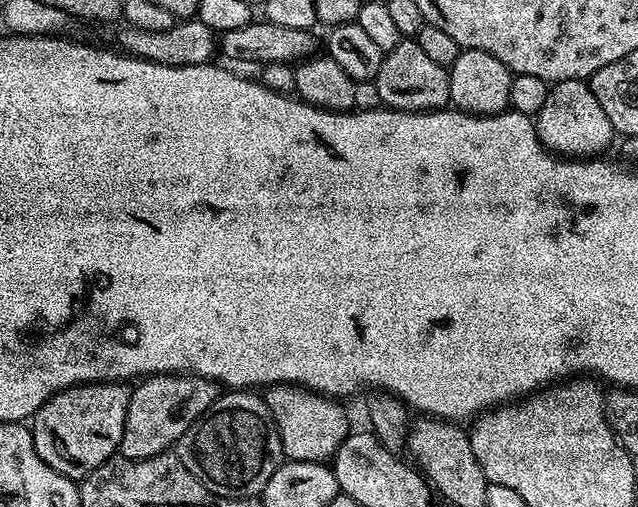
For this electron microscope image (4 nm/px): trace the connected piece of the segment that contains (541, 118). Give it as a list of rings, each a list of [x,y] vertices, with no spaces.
[[[568,79],[554,84],[545,103],[535,116],[537,135],[549,150],[567,157],[595,157],[602,154],[615,132],[607,113],[600,108],[599,101],[591,93],[586,80]]]

